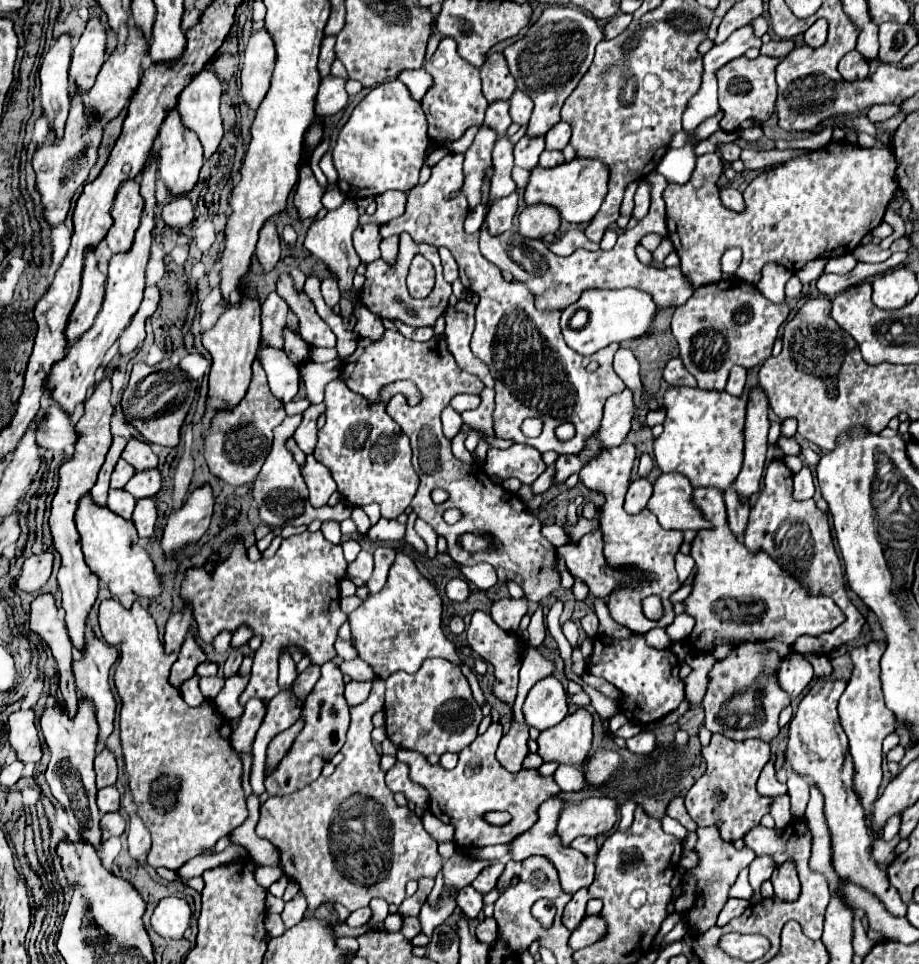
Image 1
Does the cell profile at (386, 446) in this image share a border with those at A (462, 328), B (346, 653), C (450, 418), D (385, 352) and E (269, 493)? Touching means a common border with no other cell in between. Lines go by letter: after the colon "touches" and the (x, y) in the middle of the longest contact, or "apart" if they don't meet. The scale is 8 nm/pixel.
A: apart
B: apart
C: apart
D: touches (408, 439)
E: touches (348, 502)

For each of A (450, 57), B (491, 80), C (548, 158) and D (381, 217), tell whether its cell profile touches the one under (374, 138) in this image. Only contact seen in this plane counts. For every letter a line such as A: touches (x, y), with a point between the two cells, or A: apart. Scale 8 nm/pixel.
A: touches (426, 120)
B: apart
C: apart
D: touches (390, 190)

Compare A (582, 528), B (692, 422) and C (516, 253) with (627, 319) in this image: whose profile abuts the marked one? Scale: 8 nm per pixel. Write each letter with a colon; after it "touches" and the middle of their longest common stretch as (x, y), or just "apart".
A: apart
B: apart
C: touches (615, 289)

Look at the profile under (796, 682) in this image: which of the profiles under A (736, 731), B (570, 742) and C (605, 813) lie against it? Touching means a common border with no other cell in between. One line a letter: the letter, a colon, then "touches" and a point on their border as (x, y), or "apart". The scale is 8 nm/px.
A: touches (777, 681)
B: apart
C: apart

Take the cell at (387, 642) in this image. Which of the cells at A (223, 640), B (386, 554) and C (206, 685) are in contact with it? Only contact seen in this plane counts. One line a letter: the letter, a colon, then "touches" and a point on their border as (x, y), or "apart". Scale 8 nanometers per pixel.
A: apart
B: touches (386, 576)
C: apart

